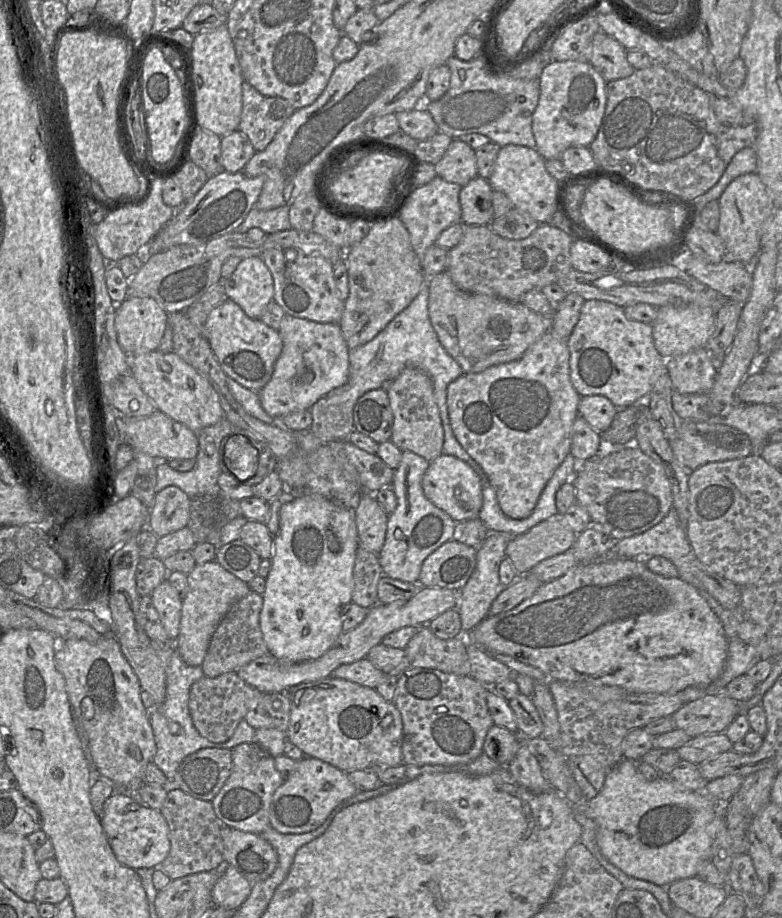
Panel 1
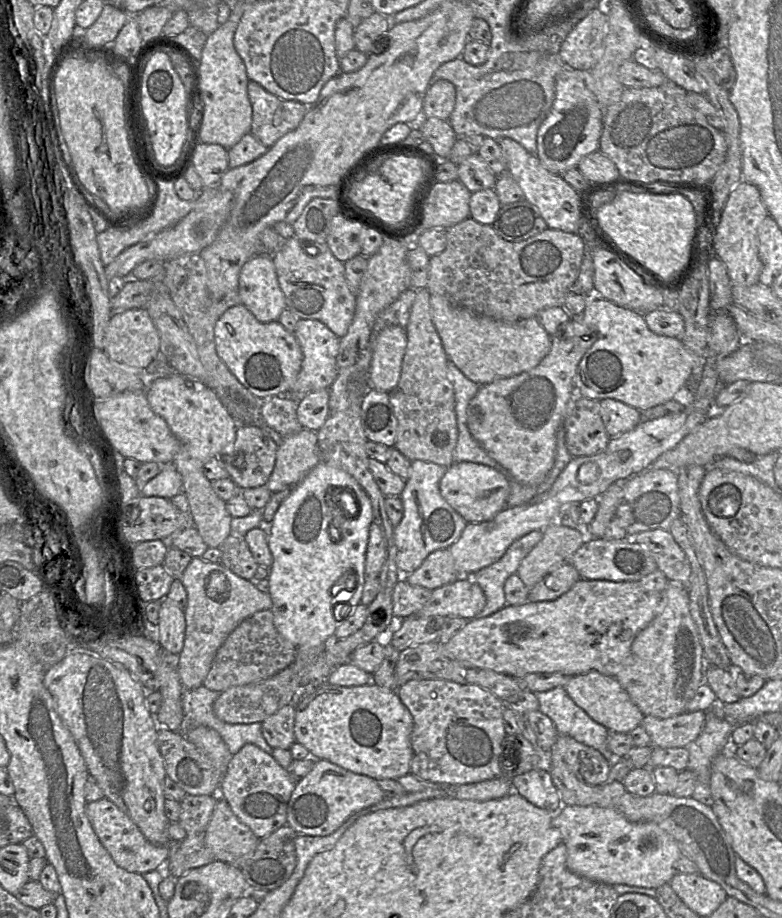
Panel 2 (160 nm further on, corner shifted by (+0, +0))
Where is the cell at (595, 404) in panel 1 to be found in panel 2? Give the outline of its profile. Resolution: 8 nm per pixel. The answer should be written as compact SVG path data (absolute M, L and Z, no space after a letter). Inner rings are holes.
M599 400L600 415L610 437L619 436L637 427L643 420L642 413L619 400Z

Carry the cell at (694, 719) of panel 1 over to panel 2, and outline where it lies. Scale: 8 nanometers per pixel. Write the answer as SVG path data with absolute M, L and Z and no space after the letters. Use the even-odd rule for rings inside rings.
M687 711L666 719L644 716L640 725L654 748L678 748L685 747L699 736L705 720L706 712Z

